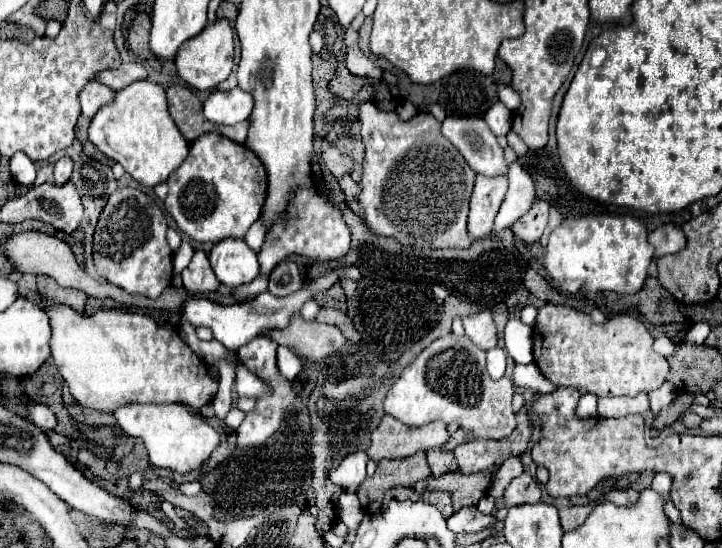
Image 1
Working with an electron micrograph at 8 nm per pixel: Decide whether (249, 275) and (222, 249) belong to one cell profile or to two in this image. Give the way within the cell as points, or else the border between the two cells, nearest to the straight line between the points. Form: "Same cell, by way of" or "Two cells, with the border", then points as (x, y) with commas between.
Same cell, by way of (244, 253)

